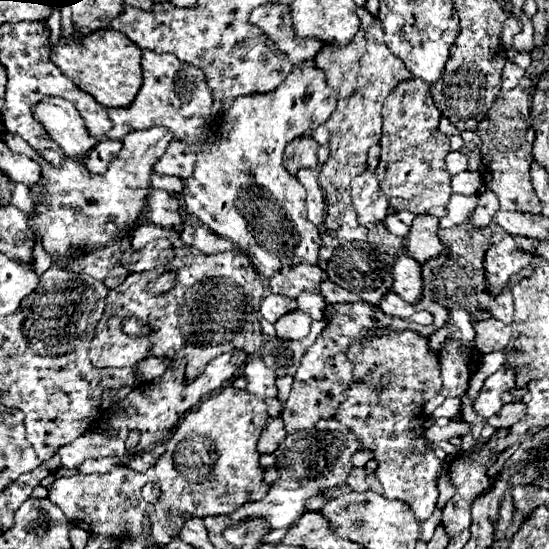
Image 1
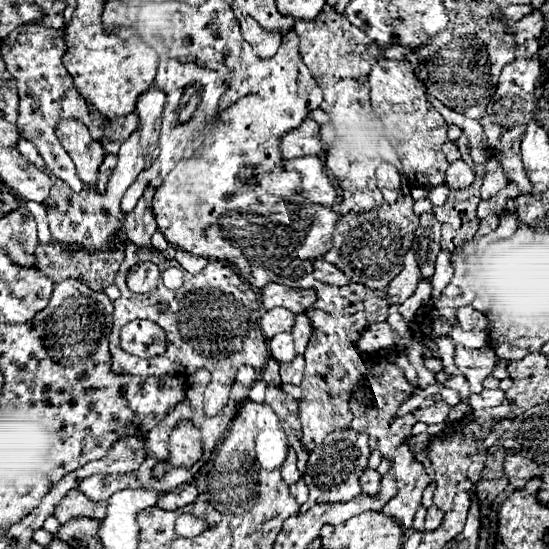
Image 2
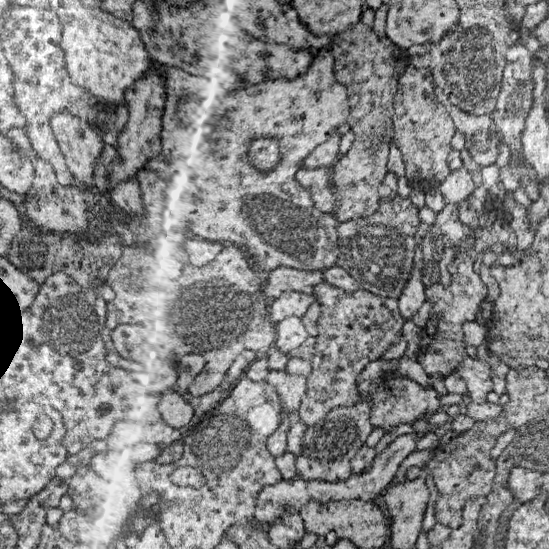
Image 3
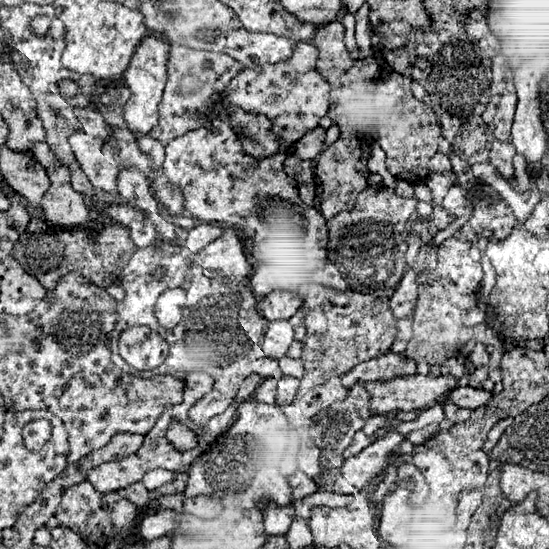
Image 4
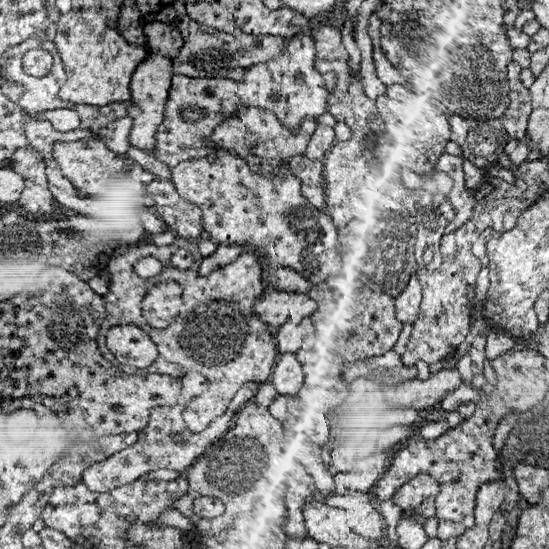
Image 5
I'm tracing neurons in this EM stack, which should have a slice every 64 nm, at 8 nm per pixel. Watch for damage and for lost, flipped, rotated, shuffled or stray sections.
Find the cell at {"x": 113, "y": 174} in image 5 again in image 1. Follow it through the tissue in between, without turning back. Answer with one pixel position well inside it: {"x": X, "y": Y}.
{"x": 59, "y": 117}

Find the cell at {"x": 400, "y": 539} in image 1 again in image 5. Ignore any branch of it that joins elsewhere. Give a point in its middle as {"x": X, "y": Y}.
{"x": 342, "y": 529}

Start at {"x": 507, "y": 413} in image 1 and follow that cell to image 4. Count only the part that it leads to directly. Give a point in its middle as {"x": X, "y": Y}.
{"x": 472, "y": 398}

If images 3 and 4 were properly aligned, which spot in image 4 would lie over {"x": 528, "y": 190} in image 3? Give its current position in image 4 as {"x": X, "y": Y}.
{"x": 519, "y": 183}

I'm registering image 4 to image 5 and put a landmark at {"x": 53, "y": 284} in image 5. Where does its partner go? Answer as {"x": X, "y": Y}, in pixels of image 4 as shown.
{"x": 75, "y": 294}

